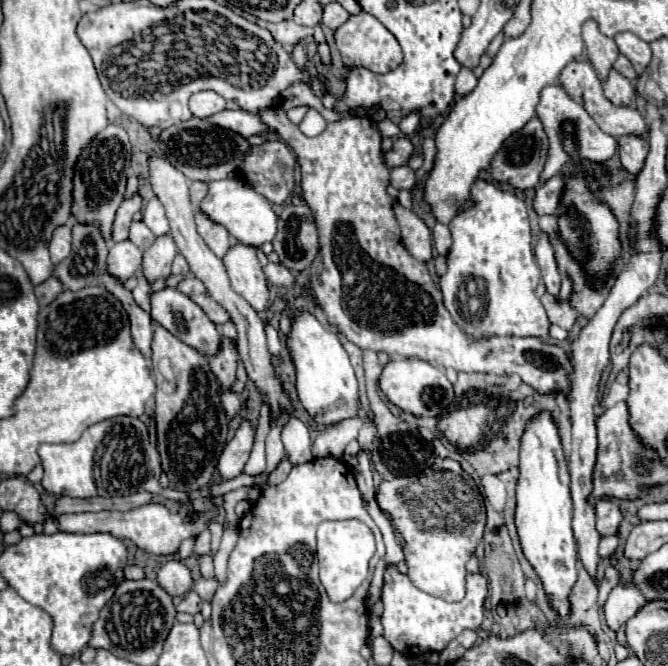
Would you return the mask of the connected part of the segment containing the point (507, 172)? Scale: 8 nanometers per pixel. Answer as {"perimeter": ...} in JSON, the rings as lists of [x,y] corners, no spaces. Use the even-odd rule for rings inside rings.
{"perimeter":[[[534,117],[520,131],[516,131],[512,137],[508,137],[508,141],[494,155],[488,171],[496,183],[508,183],[514,189],[526,191],[538,183],[538,177],[540,177],[544,163],[546,163],[546,155],[548,155],[548,137],[544,133],[540,119]]]}

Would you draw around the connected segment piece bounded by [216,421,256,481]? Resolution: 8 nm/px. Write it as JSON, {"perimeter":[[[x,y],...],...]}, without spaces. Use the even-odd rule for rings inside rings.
{"perimeter":[[[244,421],[240,425],[240,429],[236,431],[234,439],[230,443],[226,443],[220,459],[218,459],[218,473],[224,481],[228,479],[234,479],[242,473],[246,461],[248,461],[248,455],[252,451],[252,445],[254,445],[254,427]]]}

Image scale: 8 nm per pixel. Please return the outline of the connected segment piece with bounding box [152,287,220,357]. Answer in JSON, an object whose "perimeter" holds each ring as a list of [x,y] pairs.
{"perimeter":[[[162,289],[152,295],[152,319],[168,329],[174,337],[178,337],[182,343],[190,345],[198,353],[204,353],[204,357],[212,357],[220,351],[220,335],[216,331],[216,325],[206,317],[206,313],[184,293],[176,289]]]}

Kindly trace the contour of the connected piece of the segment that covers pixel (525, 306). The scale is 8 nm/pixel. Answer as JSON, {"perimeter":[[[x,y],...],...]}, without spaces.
{"perimeter":[[[476,181],[470,189],[472,205],[458,211],[450,221],[452,247],[448,251],[448,271],[440,277],[440,289],[444,295],[444,305],[454,317],[454,321],[470,335],[518,335],[518,337],[546,337],[548,335],[548,317],[534,295],[536,285],[540,283],[540,269],[536,265],[532,243],[530,243],[530,221],[526,205],[510,191],[502,191],[494,183]]]}

